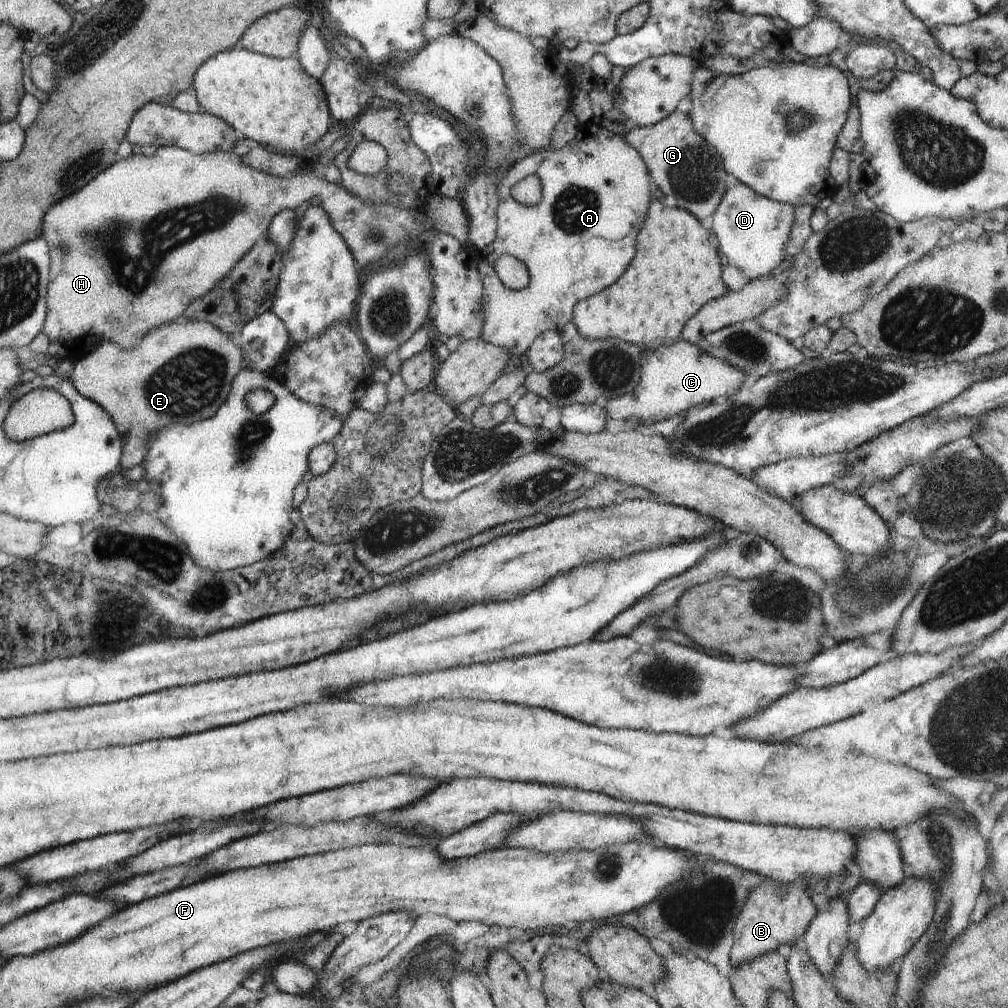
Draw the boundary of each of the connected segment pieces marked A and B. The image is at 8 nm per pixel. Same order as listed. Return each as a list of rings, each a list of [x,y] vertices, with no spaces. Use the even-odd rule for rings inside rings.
[[[595,121],[582,125],[578,129],[576,137],[566,144],[560,151],[550,150],[549,148],[548,150],[545,149],[536,151],[532,154],[518,156],[497,184],[497,198],[499,204],[495,211],[497,217],[496,239],[482,251],[473,251],[472,253],[473,264],[477,269],[479,280],[483,285],[483,298],[481,299],[483,301],[481,304],[483,326],[479,338],[496,347],[504,348],[507,351],[507,354],[512,357],[520,358],[523,355],[526,355],[527,350],[530,349],[530,346],[540,334],[543,334],[548,330],[559,332],[568,322],[571,322],[573,320],[572,309],[574,309],[574,306],[579,301],[585,300],[587,297],[595,296],[602,292],[602,290],[608,288],[610,284],[614,284],[614,282],[624,274],[624,270],[628,268],[628,264],[632,262],[634,252],[636,252],[636,236],[638,236],[638,232],[643,228],[650,202],[654,199],[653,189],[653,182],[640,154],[632,145],[625,142],[624,137],[603,128],[599,122],[596,123]],[[531,175],[536,176],[540,180],[542,199],[540,200],[540,203],[537,203],[536,205],[522,205],[512,198],[510,195],[510,188],[514,186],[516,182]],[[503,255],[514,256],[517,260],[520,260],[522,265],[527,269],[527,272],[529,273],[529,284],[526,288],[506,289],[504,284],[498,279],[495,272],[495,263],[496,260]]]
[[[765,876],[763,884],[747,897],[734,926],[734,945],[729,955],[730,966],[746,965],[764,954],[776,951],[780,944],[794,945],[806,933],[817,912],[809,891],[806,886],[800,884],[799,879],[795,883],[778,883]],[[778,888],[786,892],[784,898],[776,896]]]

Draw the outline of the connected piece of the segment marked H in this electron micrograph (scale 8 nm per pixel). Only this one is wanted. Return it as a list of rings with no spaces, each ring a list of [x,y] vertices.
[[[176,146],[160,147],[151,157],[146,157],[143,154],[142,156],[133,156],[132,154],[126,160],[119,160],[113,166],[110,166],[110,168],[104,170],[97,178],[94,178],[87,186],[79,189],[70,197],[64,198],[56,205],[53,205],[46,212],[45,219],[43,219],[41,225],[42,234],[40,236],[49,247],[51,261],[46,297],[46,322],[44,322],[43,329],[41,330],[49,340],[47,354],[56,358],[57,361],[68,358],[76,362],[78,358],[82,358],[92,352],[94,346],[100,346],[106,342],[112,342],[114,345],[118,345],[121,350],[133,350],[137,348],[141,339],[149,330],[158,329],[160,326],[175,322],[184,312],[186,301],[192,302],[194,299],[204,297],[210,293],[210,290],[214,289],[214,286],[218,282],[226,278],[238,265],[238,262],[241,262],[242,258],[256,245],[258,238],[261,238],[261,235],[268,231],[272,218],[279,211],[294,209],[295,207],[300,207],[304,202],[309,201],[317,203],[326,212],[332,227],[342,236],[344,243],[348,246],[359,268],[368,266],[368,264],[374,264],[374,262],[380,262],[380,259],[388,256],[399,243],[408,246],[410,239],[418,237],[424,231],[425,227],[429,226],[429,220],[424,212],[424,208],[398,208],[389,201],[385,203],[363,201],[357,195],[345,190],[340,184],[330,184],[330,182],[318,176],[313,172],[309,164],[289,177],[274,177],[273,175],[263,174],[251,167],[245,166],[241,162],[241,158],[233,152],[214,152],[194,155]]]

